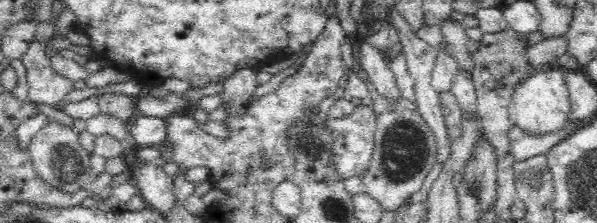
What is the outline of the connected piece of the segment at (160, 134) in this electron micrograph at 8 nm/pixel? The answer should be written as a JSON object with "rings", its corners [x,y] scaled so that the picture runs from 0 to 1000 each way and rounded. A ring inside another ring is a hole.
{"rings":[[[228,516],[214,556],[218,632],[236,659],[253,659],[278,623],[278,543],[263,520]]]}

